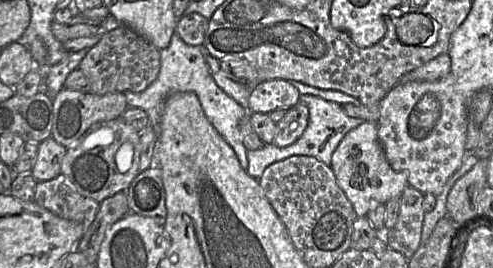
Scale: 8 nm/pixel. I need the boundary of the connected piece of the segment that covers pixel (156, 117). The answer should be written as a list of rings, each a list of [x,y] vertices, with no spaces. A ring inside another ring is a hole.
[[[174,33],[167,48],[160,50],[160,70],[156,79],[143,91],[125,92],[129,106],[143,109],[155,133],[155,148],[161,134],[161,121],[164,105],[168,97],[176,92],[193,92],[197,95],[202,109],[213,127],[234,150],[243,169],[247,169],[247,148],[240,134],[239,123],[252,114],[236,100],[224,93],[214,81],[200,46],[186,44],[177,33]]]

